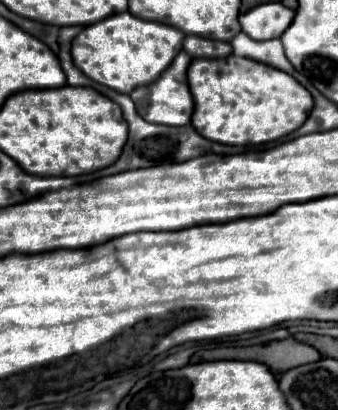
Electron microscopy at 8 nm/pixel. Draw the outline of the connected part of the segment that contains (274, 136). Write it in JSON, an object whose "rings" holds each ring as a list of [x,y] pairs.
{"rings":[[[234,54],[218,60],[192,60],[188,66],[188,84],[194,98],[192,126],[204,138],[230,146],[280,140],[306,122],[314,104],[310,92],[290,74]]]}

